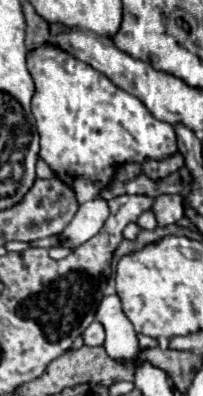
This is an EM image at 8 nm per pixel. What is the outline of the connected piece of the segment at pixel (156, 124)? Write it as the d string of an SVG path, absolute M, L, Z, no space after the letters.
M42 44L28 52L28 70L36 88L32 96L32 116L36 118L36 128L40 134L40 158L64 184L74 190L78 200L78 210L62 232L64 246L76 248L90 240L104 226L110 212L100 192L110 186L116 168L126 162L142 164L146 158L164 160L164 156L176 154L176 132L172 124L156 120L136 96L114 86L102 72L96 72L90 64L68 56L68 52L60 52L60 48L52 48L52 44Z

